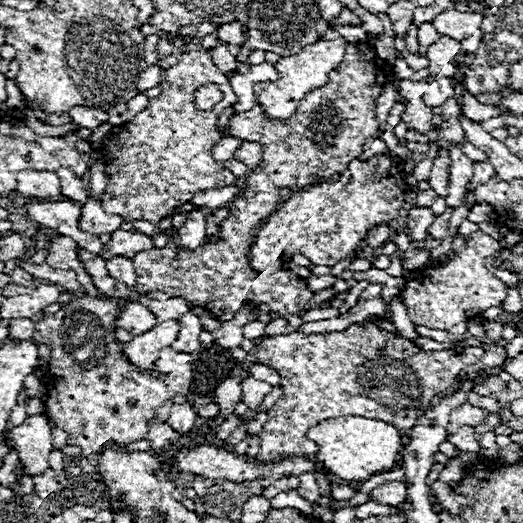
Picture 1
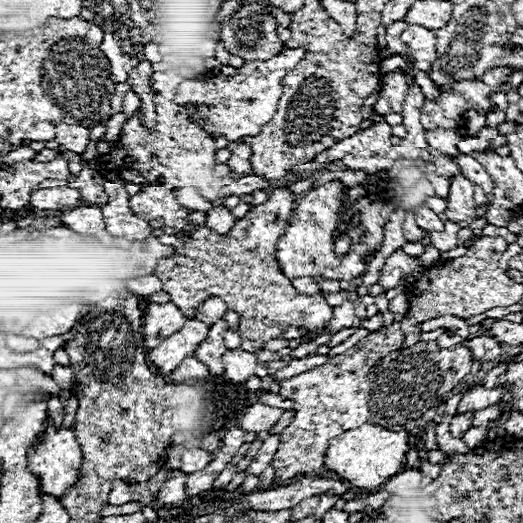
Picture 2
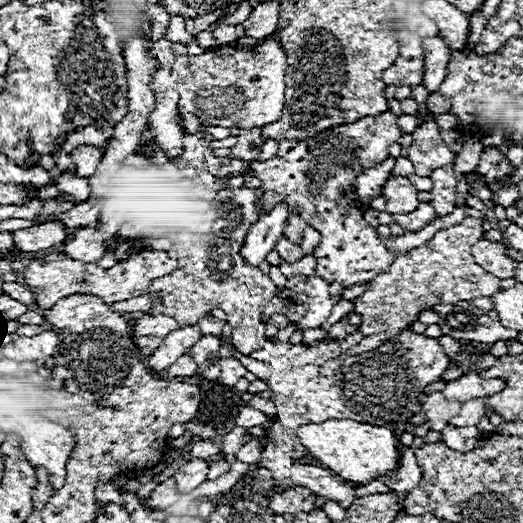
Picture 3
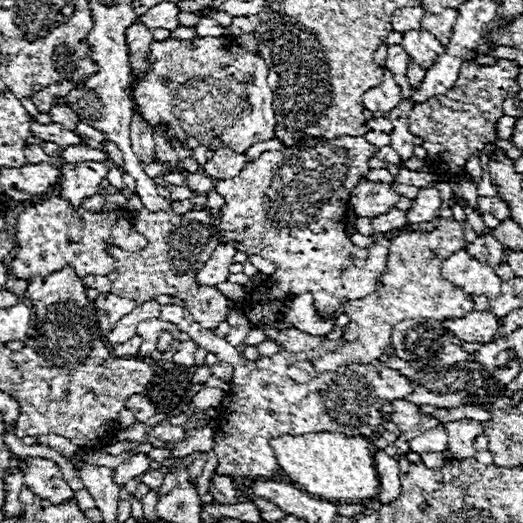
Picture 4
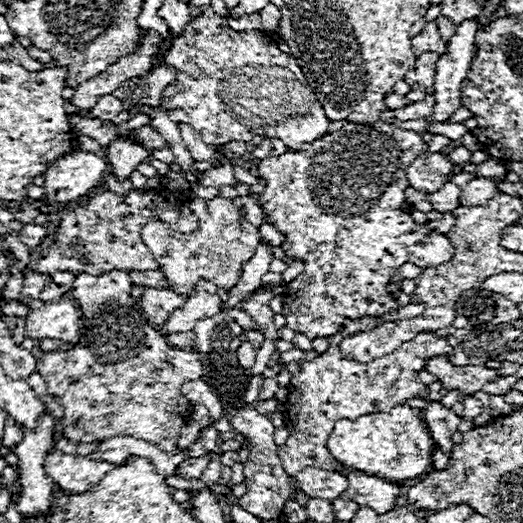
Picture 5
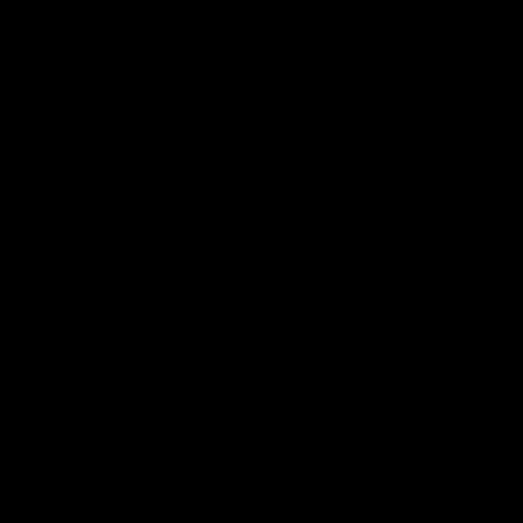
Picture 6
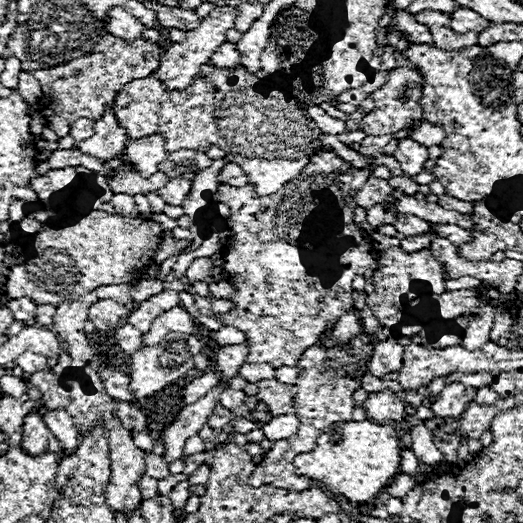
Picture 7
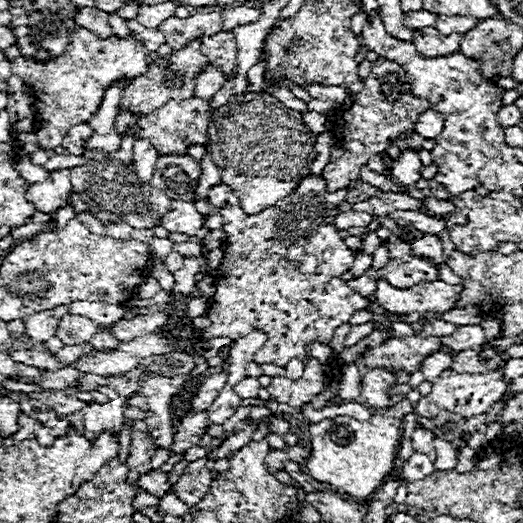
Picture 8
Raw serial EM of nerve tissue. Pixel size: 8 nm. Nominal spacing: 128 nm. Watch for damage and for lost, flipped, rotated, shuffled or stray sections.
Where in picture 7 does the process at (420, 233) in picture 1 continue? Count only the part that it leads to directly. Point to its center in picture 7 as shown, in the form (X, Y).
(377, 191)

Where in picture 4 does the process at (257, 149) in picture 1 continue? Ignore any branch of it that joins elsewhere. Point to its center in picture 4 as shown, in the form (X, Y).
(225, 164)

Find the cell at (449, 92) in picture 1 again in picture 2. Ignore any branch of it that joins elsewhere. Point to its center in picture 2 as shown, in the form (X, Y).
(395, 86)

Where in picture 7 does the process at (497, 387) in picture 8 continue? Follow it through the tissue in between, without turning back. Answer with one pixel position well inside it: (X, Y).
(452, 401)

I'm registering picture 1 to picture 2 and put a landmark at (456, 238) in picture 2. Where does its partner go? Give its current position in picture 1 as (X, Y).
(446, 226)

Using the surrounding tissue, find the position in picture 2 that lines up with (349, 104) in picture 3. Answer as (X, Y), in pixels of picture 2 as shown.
(342, 125)

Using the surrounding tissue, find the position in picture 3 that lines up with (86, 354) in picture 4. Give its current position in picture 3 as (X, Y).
(120, 376)

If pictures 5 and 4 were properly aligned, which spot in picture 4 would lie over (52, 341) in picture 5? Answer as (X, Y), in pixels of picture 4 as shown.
(3, 345)

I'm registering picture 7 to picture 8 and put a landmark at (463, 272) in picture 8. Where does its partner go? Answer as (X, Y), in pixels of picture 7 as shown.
(451, 275)

